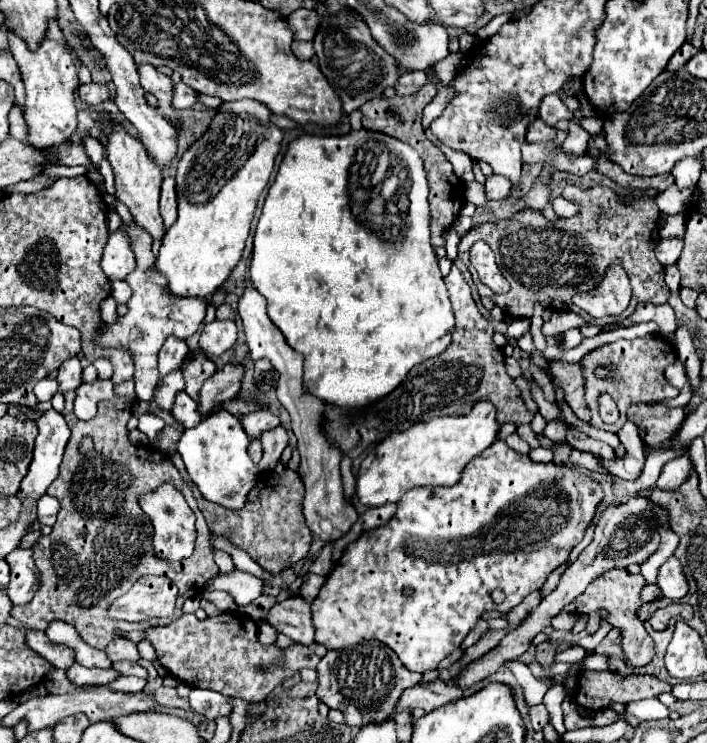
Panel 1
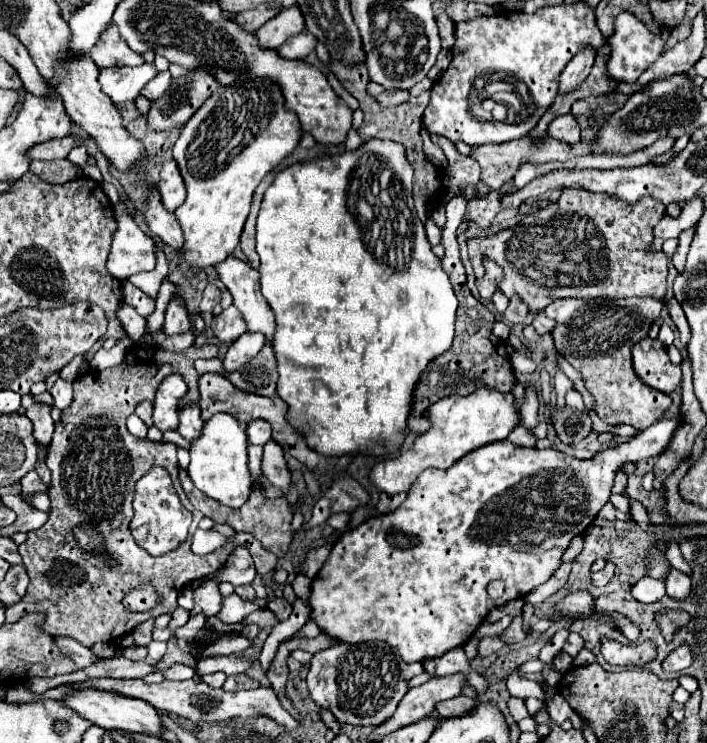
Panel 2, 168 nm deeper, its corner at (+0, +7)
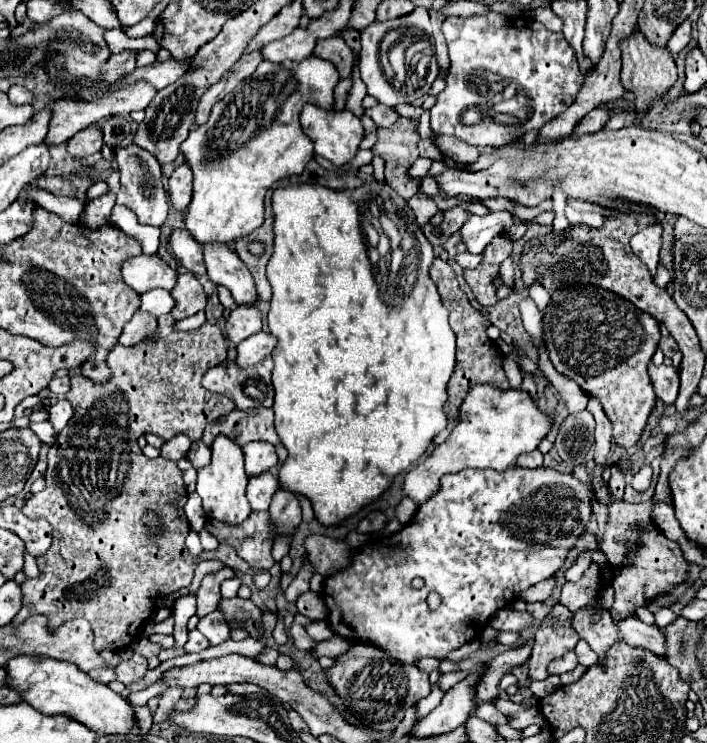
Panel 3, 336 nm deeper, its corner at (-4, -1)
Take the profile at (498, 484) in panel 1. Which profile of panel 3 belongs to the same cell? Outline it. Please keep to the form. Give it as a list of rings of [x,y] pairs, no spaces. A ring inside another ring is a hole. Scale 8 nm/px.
[[[512,467],[506,469],[504,473],[496,473],[494,469],[462,469],[458,473],[450,473],[444,475],[440,481],[440,489],[434,497],[430,497],[412,517],[412,521],[394,535],[394,543],[390,547],[380,547],[380,543],[370,543],[362,549],[358,549],[350,561],[350,565],[340,571],[330,575],[324,581],[324,603],[328,607],[328,623],[332,627],[334,633],[352,639],[352,641],[364,641],[364,643],[374,643],[380,649],[388,651],[392,657],[404,661],[404,663],[414,663],[414,659],[418,657],[436,657],[436,659],[444,659],[452,649],[458,649],[460,645],[468,643],[470,639],[476,639],[482,629],[486,627],[488,619],[502,607],[506,607],[508,603],[512,603],[516,599],[516,593],[544,581],[550,579],[562,565],[564,559],[568,555],[568,551],[574,547],[576,539],[586,531],[586,525],[590,521],[590,511],[592,511],[592,503],[590,503],[590,493],[592,493],[592,485],[584,485],[580,483],[574,475],[564,475],[558,473],[554,469],[520,469],[520,467]],[[414,577],[422,577],[424,579],[424,587],[422,589],[412,589],[412,579]],[[430,591],[438,591],[442,595],[442,605],[438,609],[430,609],[426,603],[426,597]]]

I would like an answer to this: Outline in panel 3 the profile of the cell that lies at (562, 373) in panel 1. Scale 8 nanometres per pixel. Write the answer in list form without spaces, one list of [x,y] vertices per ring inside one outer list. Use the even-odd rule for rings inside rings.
[[[596,285],[556,289],[544,311],[542,323],[544,323],[546,349],[554,369],[574,379],[586,395],[592,395],[602,403],[604,413],[614,425],[614,441],[620,447],[636,445],[656,401],[656,395],[648,377],[648,363],[660,341],[660,323],[652,315],[634,307],[630,301]]]

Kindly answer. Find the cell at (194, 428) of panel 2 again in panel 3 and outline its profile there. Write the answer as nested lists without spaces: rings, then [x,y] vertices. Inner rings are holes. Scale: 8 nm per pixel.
[[[198,441],[198,443],[192,445],[192,449],[188,453],[188,459],[190,459],[190,463],[192,463],[194,469],[202,469],[210,461],[210,449],[202,441]]]

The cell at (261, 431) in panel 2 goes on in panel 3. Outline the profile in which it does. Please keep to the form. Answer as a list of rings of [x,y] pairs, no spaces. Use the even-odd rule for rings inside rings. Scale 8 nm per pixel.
[[[252,441],[242,447],[246,457],[246,475],[256,477],[260,473],[270,471],[274,465],[278,465],[278,455],[274,447],[266,441]]]

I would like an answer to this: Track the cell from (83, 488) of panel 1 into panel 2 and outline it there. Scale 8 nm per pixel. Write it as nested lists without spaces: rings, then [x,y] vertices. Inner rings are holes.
[[[204,345],[200,349],[192,347],[192,349],[184,351],[182,355],[174,355],[160,347],[132,349],[130,353],[126,353],[124,363],[120,363],[118,367],[96,371],[96,373],[88,371],[74,381],[74,401],[70,403],[70,407],[66,407],[62,411],[62,417],[56,423],[56,431],[54,431],[54,437],[52,437],[52,443],[48,449],[46,465],[52,473],[52,489],[48,493],[50,495],[50,513],[48,513],[50,519],[40,529],[30,531],[28,539],[18,547],[20,555],[24,559],[24,567],[30,577],[30,585],[28,585],[26,595],[18,603],[6,607],[8,623],[20,621],[26,613],[44,613],[46,619],[44,619],[44,625],[40,625],[44,633],[66,635],[66,637],[80,641],[86,647],[94,645],[96,641],[114,643],[116,639],[130,633],[136,625],[146,621],[148,617],[158,617],[162,613],[174,613],[174,609],[178,607],[176,605],[178,593],[192,581],[216,571],[226,561],[230,551],[240,544],[250,551],[258,575],[266,575],[276,567],[278,557],[274,553],[266,551],[260,545],[260,541],[256,541],[251,534],[245,532],[237,532],[234,539],[230,539],[230,543],[226,545],[228,551],[226,551],[226,547],[222,547],[210,555],[196,555],[190,549],[192,541],[188,539],[184,545],[180,545],[180,549],[176,549],[174,553],[166,553],[164,557],[148,555],[144,549],[140,549],[140,545],[134,541],[134,537],[130,533],[130,521],[134,517],[134,511],[132,511],[134,485],[144,473],[150,471],[152,465],[162,465],[168,469],[172,481],[176,483],[178,497],[184,499],[184,505],[188,505],[194,515],[194,525],[190,527],[190,531],[198,529],[198,521],[202,519],[202,513],[190,505],[190,499],[186,497],[186,493],[180,485],[176,447],[166,447],[166,443],[154,443],[148,439],[136,439],[126,429],[126,419],[128,419],[128,415],[134,413],[134,407],[140,401],[144,401],[144,399],[152,401],[160,381],[168,373],[174,373],[174,371],[182,373],[184,381],[190,387],[188,395],[184,399],[180,399],[180,405],[184,405],[184,401],[196,401],[198,399],[198,389],[196,389],[198,373],[196,373],[192,361],[198,357],[214,357],[216,351],[218,351],[216,345]],[[90,421],[100,421],[100,425],[94,427],[94,425],[90,425]],[[140,581],[156,581],[156,589],[160,589],[160,593],[164,593],[164,605],[160,605],[152,611],[146,611],[146,613],[126,613],[126,609],[122,605],[122,597],[124,597],[124,593],[128,593],[128,589],[134,589],[134,585],[140,585]]]

